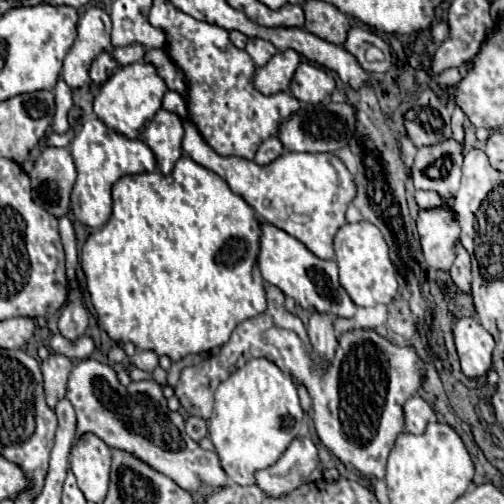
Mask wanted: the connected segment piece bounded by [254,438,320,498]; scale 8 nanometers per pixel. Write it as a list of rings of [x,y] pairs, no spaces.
[[[294,438],[280,460],[264,470],[258,470],[256,484],[266,496],[284,498],[292,490],[308,482],[310,474],[318,468],[318,448],[310,438]]]

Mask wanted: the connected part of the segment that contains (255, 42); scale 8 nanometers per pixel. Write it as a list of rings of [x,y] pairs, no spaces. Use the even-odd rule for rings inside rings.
[[[250,38],[246,44],[246,52],[252,56],[256,66],[264,66],[278,50],[276,46],[272,46],[272,42],[262,40],[262,38]]]

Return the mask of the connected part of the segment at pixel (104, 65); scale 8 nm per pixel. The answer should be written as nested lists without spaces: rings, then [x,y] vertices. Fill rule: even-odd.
[[[102,52],[94,62],[92,62],[92,68],[90,68],[90,78],[108,78],[114,70],[116,70],[116,62],[112,60],[112,56],[108,52]]]

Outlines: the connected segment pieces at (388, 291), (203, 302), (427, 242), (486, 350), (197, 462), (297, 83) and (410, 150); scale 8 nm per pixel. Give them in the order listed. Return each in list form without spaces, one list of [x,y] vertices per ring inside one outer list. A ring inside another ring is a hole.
[[[370,222],[342,226],[334,238],[334,250],[340,268],[340,284],[346,288],[356,306],[376,306],[392,302],[398,290],[396,268],[392,266],[388,244],[384,242],[384,236],[380,234],[380,230],[376,230],[376,226],[372,226]]]
[[[182,156],[176,162],[172,174],[168,174],[168,176],[164,176],[160,172],[122,176],[112,186],[112,200],[114,200],[114,204],[112,204],[112,216],[110,216],[108,224],[102,226],[100,230],[94,230],[82,248],[82,270],[86,274],[86,290],[88,290],[90,300],[98,312],[100,324],[104,326],[104,330],[108,332],[108,336],[112,340],[134,342],[138,350],[152,350],[158,356],[166,354],[172,362],[178,362],[188,354],[202,354],[202,352],[210,352],[212,348],[224,346],[224,342],[228,342],[232,330],[240,322],[264,314],[266,290],[264,290],[264,278],[258,268],[258,252],[260,252],[258,242],[260,242],[260,230],[262,230],[260,218],[256,216],[252,206],[248,206],[248,202],[244,202],[244,198],[240,198],[240,194],[230,190],[230,186],[224,182],[224,178],[220,178],[212,170],[202,168],[192,158]]]
[[[448,208],[420,210],[418,234],[426,264],[440,270],[450,270],[454,262],[454,244],[460,238],[456,216]]]
[[[460,318],[454,324],[454,342],[468,378],[484,376],[492,368],[494,338],[476,318]]]
[[[88,358],[80,360],[72,368],[66,398],[72,402],[78,416],[76,440],[92,432],[110,448],[134,454],[154,470],[172,478],[180,488],[188,492],[202,488],[214,490],[228,482],[218,454],[202,450],[196,442],[192,442],[192,438],[188,438],[188,434],[184,434],[184,418],[178,412],[168,410],[160,384],[152,380],[142,380],[130,382],[130,386],[120,386],[116,380],[116,372],[108,364]]]
[[[302,62],[292,78],[290,92],[300,100],[308,104],[318,104],[322,98],[332,94],[334,80],[316,64]]]
[[[404,134],[400,136],[401,151],[403,155],[403,162],[407,172],[410,172],[414,163],[414,157],[417,148],[412,144],[411,140]]]

